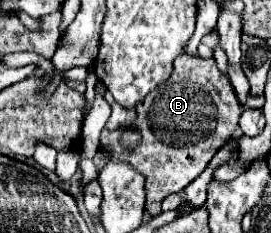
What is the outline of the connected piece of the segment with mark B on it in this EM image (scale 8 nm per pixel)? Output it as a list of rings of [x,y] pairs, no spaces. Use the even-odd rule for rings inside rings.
[[[184,55],[174,61],[174,73],[162,87],[150,91],[144,101],[136,107],[136,131],[142,141],[134,149],[124,149],[114,143],[114,133],[104,131],[100,135],[100,145],[110,149],[112,157],[128,161],[132,167],[142,171],[146,177],[146,209],[150,213],[160,213],[160,203],[166,195],[178,193],[190,181],[194,181],[210,163],[214,153],[228,141],[240,139],[242,131],[238,119],[244,107],[230,87],[230,79],[220,73],[216,59],[202,59],[198,55]],[[166,129],[212,135],[212,139],[164,139]]]

